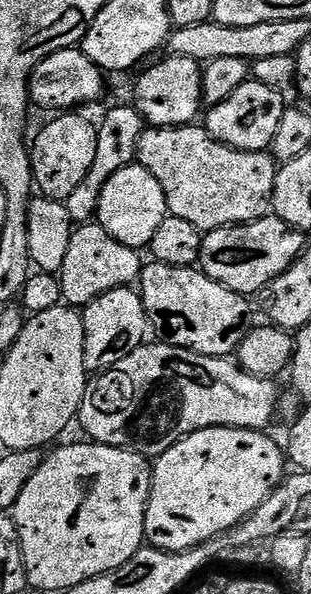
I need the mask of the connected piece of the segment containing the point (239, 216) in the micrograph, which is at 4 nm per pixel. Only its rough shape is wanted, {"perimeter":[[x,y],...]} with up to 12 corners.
{"perimeter":[[202,125],[144,129],[135,157],[200,232],[272,213],[275,159]]}

